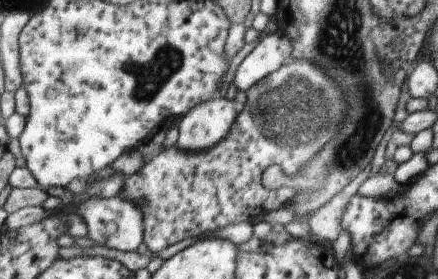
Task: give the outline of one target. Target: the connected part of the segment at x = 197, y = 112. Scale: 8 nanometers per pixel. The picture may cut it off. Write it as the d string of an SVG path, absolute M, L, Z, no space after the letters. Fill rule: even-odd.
M219 94L191 108L176 121L178 148L201 151L217 145L235 121L239 107L233 100Z

